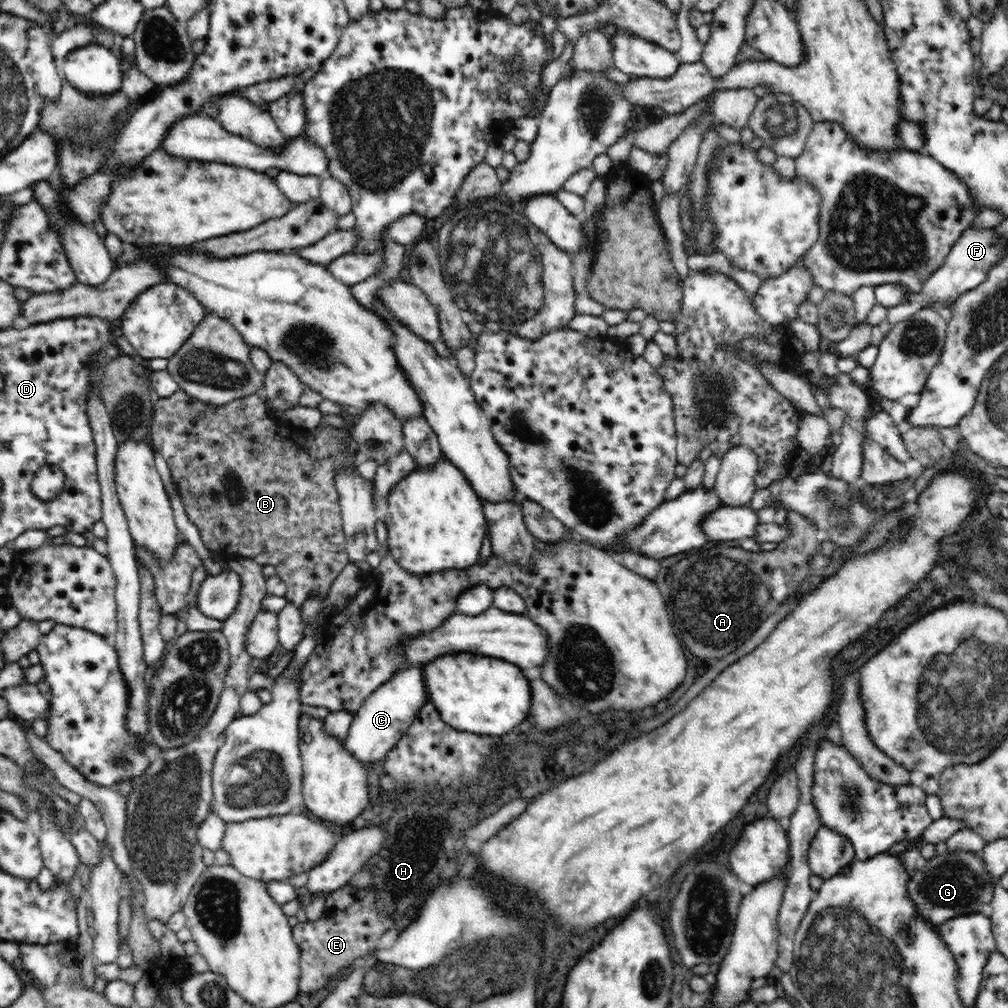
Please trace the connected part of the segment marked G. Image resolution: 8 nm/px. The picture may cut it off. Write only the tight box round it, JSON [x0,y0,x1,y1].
[907,850,995,926]

